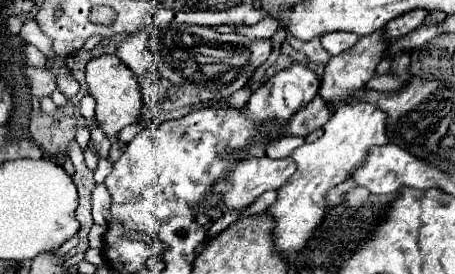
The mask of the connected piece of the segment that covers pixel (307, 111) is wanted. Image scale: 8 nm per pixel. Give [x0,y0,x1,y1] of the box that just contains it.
[288,95,332,137]

